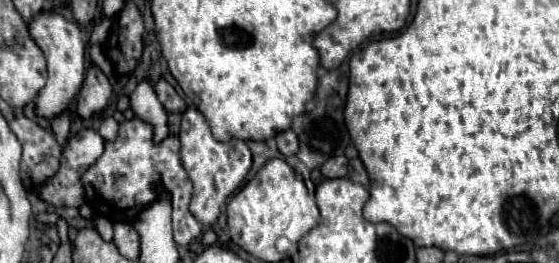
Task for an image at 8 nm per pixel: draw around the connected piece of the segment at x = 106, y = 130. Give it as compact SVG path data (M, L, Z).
M106 117L106 119L102 121L102 125L100 125L98 133L102 135L102 139L104 139L104 141L116 139L116 135L118 135L118 123L116 123L116 119L114 119L114 117Z

